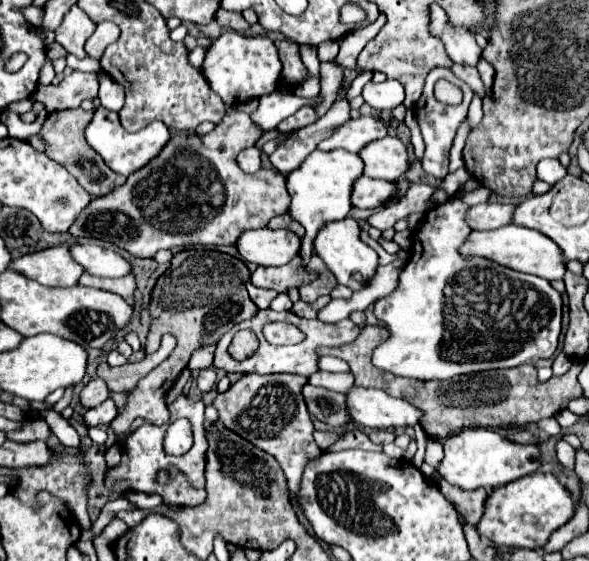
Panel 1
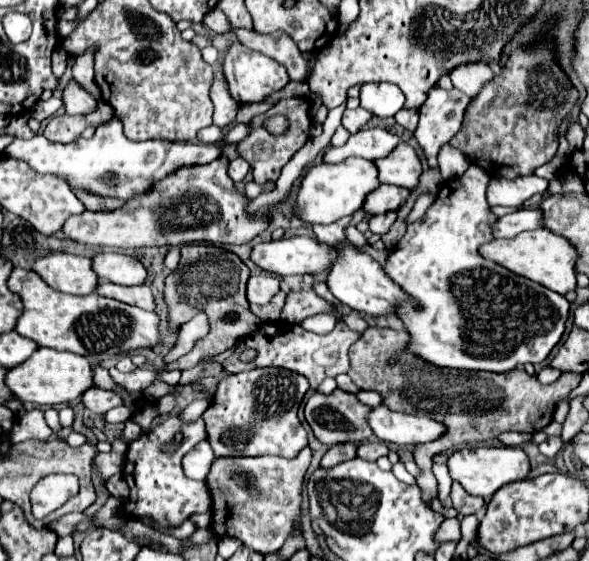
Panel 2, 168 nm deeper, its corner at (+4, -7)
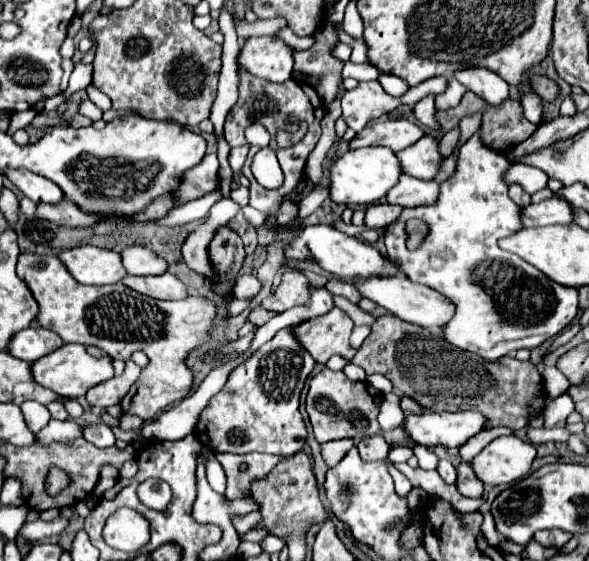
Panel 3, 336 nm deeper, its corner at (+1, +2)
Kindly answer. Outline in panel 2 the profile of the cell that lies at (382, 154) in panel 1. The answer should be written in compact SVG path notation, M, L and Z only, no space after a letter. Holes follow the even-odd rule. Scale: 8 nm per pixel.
M400 143L388 157L378 159L376 167L380 171L382 183L406 189L418 187L418 179L422 175L422 161L408 143Z

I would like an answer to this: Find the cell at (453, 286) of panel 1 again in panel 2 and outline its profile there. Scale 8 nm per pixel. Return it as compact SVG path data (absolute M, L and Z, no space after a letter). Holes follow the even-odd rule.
M470 163L462 177L444 181L436 201L428 207L424 217L410 223L406 235L390 251L384 271L416 299L416 307L414 301L410 301L398 309L398 317L404 321L406 331L412 337L408 343L410 353L438 367L506 373L518 365L542 363L548 357L566 329L570 303L564 295L520 277L478 253L480 245L494 239L492 225L496 215L486 201L488 181L490 175L486 175L482 167L474 167L474 163Z

